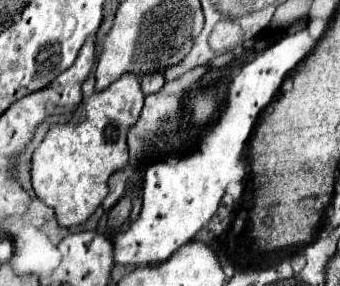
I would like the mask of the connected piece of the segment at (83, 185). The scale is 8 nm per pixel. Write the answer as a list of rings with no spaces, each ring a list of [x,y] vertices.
[[[133,73],[123,75],[119,81],[111,83],[103,91],[95,91],[95,79],[93,79],[93,75],[89,75],[89,79],[83,83],[83,101],[77,107],[77,111],[73,113],[71,121],[51,125],[45,139],[41,141],[41,145],[33,153],[33,159],[31,159],[31,183],[33,183],[35,195],[45,205],[55,209],[55,217],[57,217],[59,225],[71,227],[71,225],[85,223],[91,217],[91,213],[103,203],[103,199],[107,195],[107,179],[109,179],[109,175],[113,171],[125,167],[125,163],[127,163],[125,137],[127,137],[127,129],[137,121],[137,117],[141,113],[143,99],[145,99],[145,95],[141,91],[139,77],[133,75]]]

